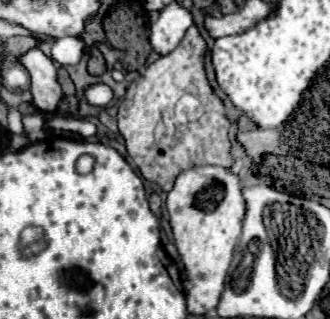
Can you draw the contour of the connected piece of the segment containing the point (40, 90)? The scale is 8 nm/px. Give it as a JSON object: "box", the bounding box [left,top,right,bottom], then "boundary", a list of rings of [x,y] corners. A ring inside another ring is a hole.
{"box":[20,48,62,112],"boundary":[[[40,48],[28,50],[20,58],[20,62],[28,68],[28,72],[32,76],[30,92],[32,92],[34,104],[44,112],[54,112],[62,98],[62,88],[56,80],[54,62]]]}

